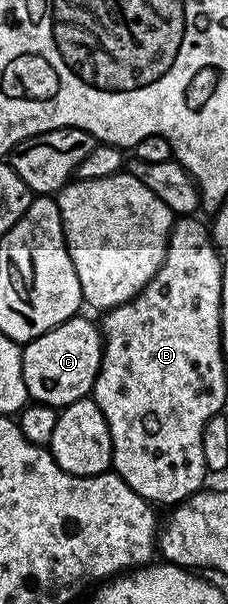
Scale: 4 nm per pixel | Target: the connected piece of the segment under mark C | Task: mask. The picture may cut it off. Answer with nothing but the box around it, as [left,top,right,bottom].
[22,315,102,407]

